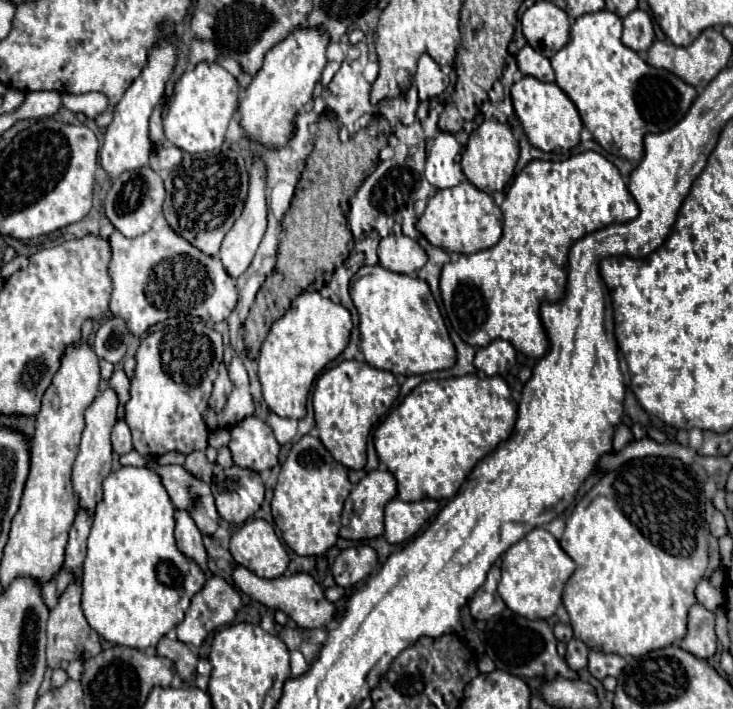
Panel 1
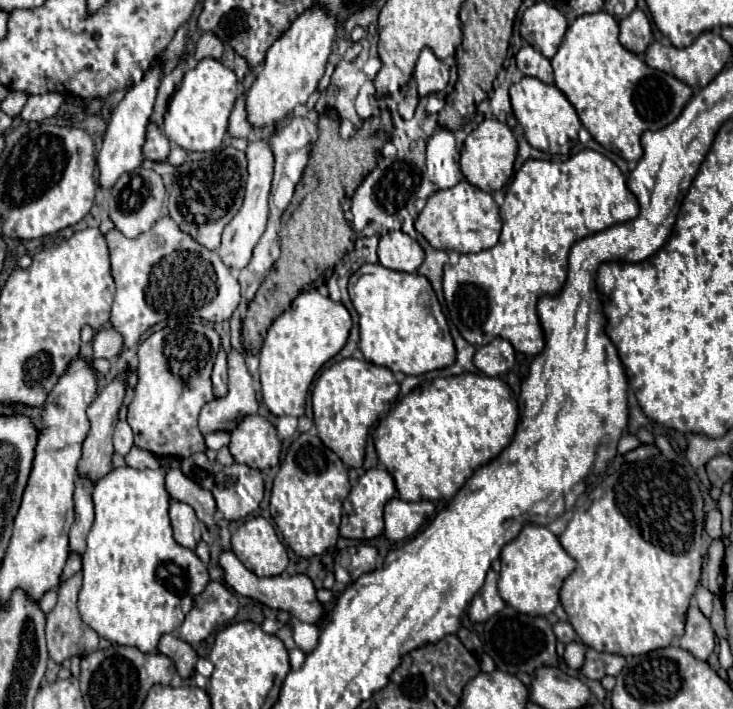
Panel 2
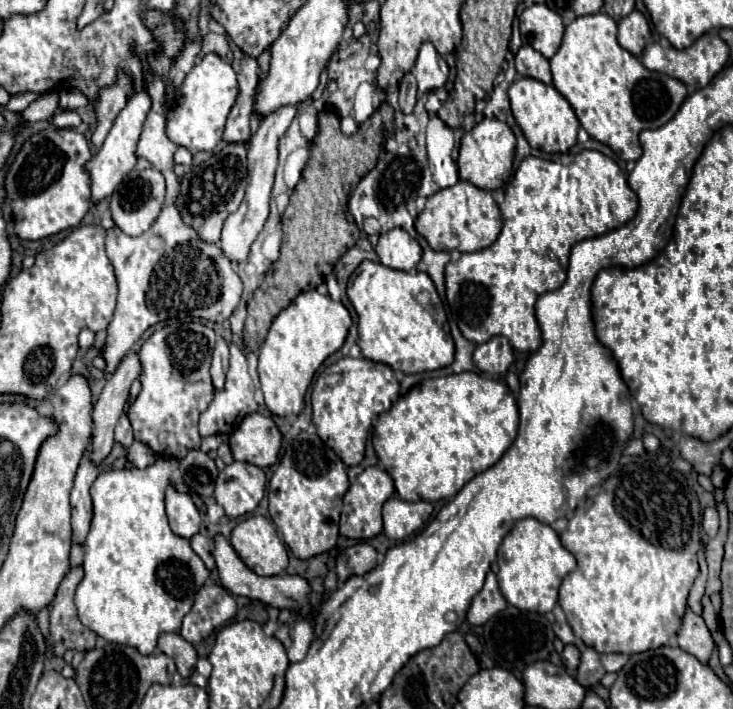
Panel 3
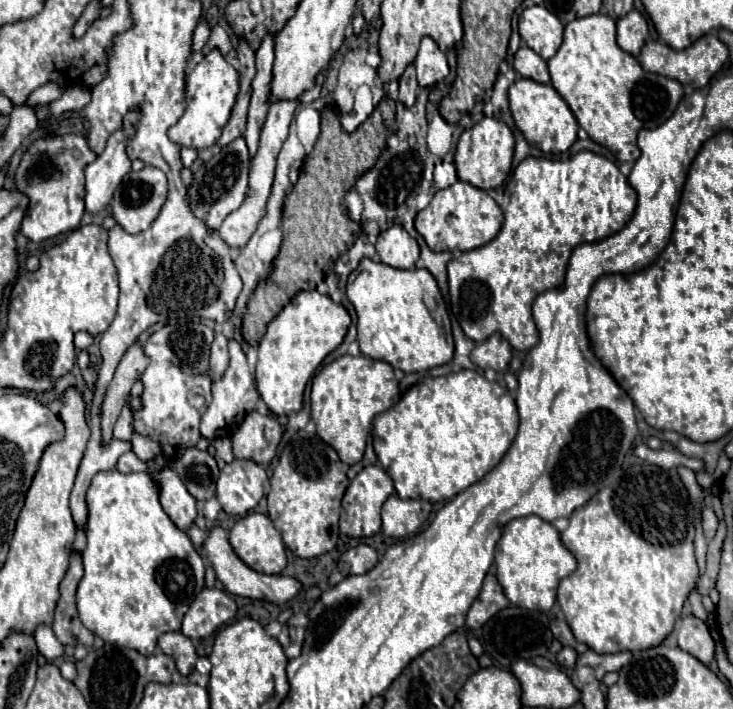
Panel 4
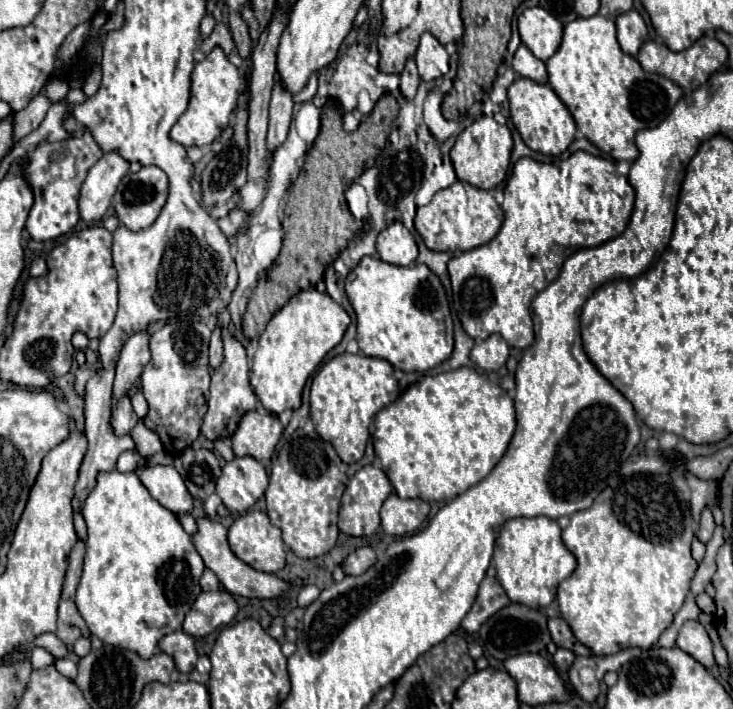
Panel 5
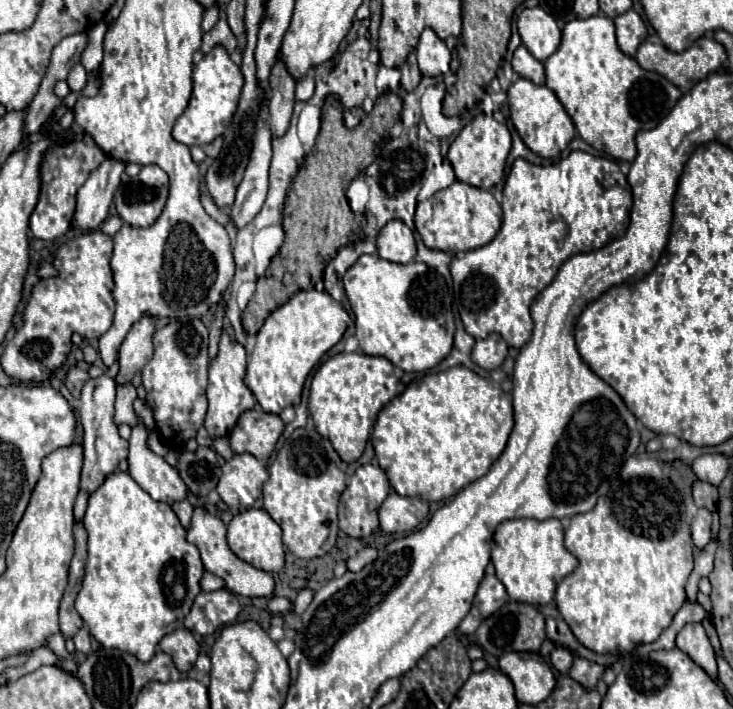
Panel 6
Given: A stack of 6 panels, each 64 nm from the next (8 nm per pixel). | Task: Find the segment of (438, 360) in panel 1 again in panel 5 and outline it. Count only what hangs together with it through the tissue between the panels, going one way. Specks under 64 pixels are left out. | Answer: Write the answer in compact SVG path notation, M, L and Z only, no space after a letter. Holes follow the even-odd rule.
M364 256L346 278L346 296L358 318L356 342L366 356L388 360L404 372L426 372L450 358L454 348L450 306L428 266L394 266Z

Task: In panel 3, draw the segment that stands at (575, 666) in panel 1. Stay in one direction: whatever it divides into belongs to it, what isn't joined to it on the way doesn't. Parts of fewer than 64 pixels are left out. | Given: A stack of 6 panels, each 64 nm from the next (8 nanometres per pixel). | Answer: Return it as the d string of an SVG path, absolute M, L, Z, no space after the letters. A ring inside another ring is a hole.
M568 644L562 652L562 662L568 670L576 670L580 664L580 650L574 644Z

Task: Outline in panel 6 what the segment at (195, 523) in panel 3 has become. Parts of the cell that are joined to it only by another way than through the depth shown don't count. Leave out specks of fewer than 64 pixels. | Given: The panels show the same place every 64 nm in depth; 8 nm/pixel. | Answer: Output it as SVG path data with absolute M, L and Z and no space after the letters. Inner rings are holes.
M138 424L132 428L130 436L130 474L132 478L154 498L166 504L176 504L186 500L188 488L178 476L176 468L172 468L162 456L156 456L146 448L146 428Z

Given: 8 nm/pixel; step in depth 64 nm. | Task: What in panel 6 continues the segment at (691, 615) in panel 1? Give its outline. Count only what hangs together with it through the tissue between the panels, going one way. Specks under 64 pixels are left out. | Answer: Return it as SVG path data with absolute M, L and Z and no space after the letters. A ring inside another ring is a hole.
M686 624L676 636L676 646L716 680L716 656L702 624Z

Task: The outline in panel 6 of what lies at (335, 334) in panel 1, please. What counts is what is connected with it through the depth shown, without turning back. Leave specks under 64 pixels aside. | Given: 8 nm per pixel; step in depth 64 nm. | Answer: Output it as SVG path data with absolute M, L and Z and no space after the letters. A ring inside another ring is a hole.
M300 290L266 318L258 332L258 342L244 378L264 412L280 414L286 406L296 406L300 402L302 386L308 374L344 336L346 322L350 322L350 316L342 304L336 302L328 292L318 290Z

